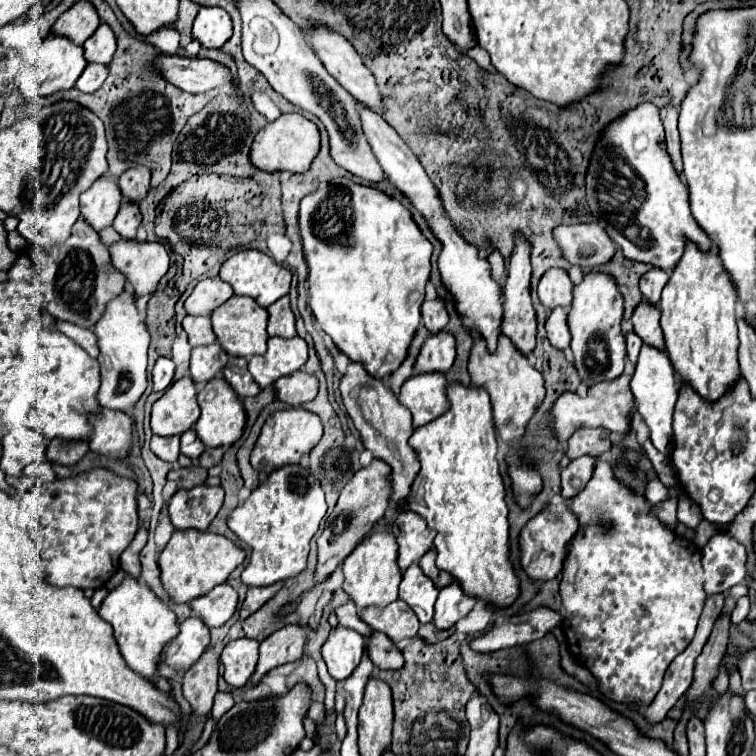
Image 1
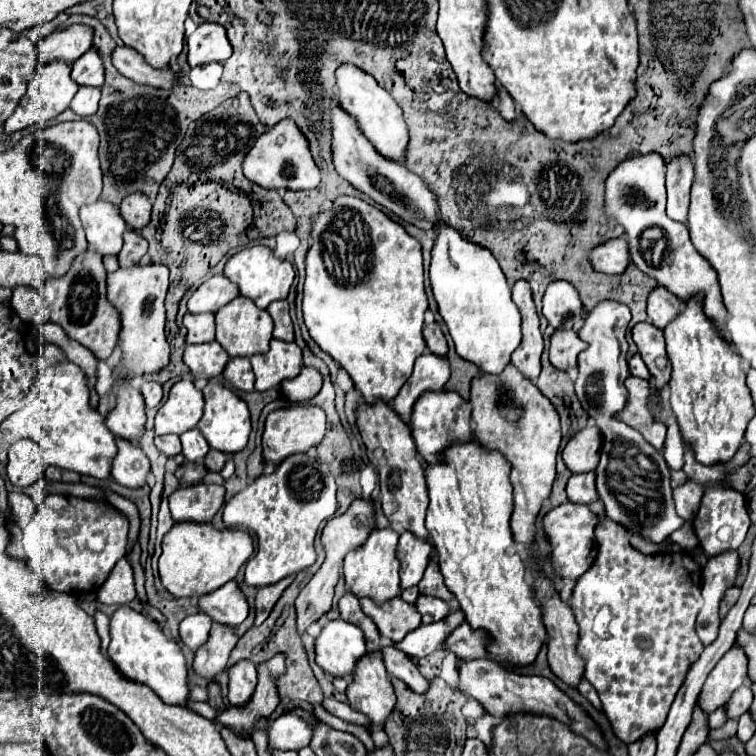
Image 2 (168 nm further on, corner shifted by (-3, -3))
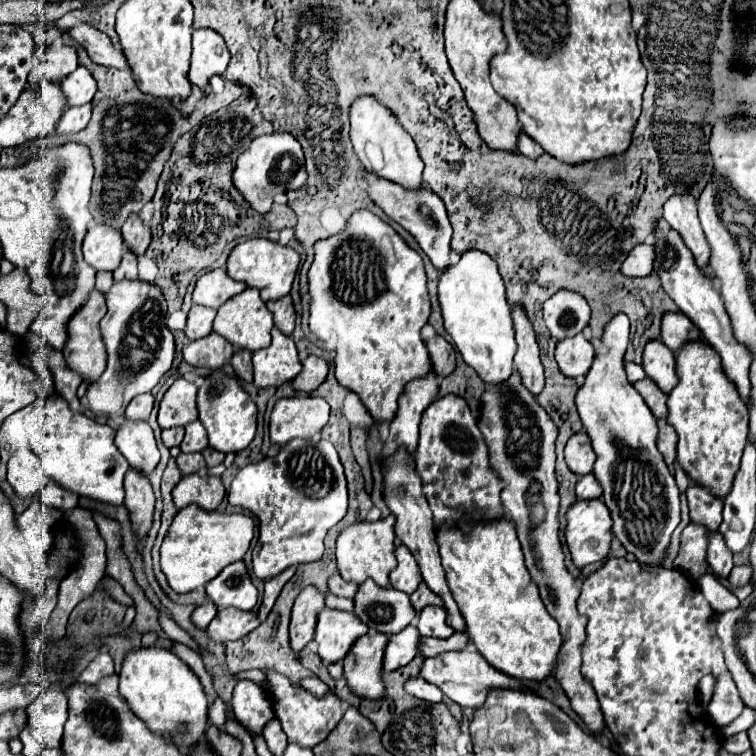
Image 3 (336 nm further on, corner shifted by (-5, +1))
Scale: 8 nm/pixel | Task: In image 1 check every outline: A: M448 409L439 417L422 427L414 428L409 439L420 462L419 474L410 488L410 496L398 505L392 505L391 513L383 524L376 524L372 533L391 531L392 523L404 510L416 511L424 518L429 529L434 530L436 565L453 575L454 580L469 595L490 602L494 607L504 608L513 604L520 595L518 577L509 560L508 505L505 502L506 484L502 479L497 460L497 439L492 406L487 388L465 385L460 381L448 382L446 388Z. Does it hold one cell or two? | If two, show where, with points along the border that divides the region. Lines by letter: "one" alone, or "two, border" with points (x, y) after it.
A: one

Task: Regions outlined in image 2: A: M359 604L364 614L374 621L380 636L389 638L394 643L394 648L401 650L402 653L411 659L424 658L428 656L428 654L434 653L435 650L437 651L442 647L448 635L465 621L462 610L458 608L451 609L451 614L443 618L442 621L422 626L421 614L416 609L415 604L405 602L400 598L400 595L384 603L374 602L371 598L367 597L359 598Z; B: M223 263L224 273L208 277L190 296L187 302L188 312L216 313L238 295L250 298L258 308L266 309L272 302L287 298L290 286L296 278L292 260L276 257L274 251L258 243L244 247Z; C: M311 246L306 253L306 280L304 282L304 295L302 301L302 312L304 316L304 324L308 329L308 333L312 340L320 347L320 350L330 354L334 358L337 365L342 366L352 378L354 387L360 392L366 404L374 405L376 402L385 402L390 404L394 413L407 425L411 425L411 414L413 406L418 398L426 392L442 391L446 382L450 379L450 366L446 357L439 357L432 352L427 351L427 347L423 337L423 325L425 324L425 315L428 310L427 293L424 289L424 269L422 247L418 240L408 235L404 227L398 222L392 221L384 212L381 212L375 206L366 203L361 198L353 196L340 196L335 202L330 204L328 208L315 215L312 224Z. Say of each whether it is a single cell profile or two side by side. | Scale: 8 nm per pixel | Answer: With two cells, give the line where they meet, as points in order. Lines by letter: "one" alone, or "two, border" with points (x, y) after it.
A: two, border (421, 626), (412, 629), (400, 641), (394, 643)
B: two, border (222, 275), (237, 286), (240, 294)
C: two, border (426, 351), (414, 361), (411, 373), (390, 403)

